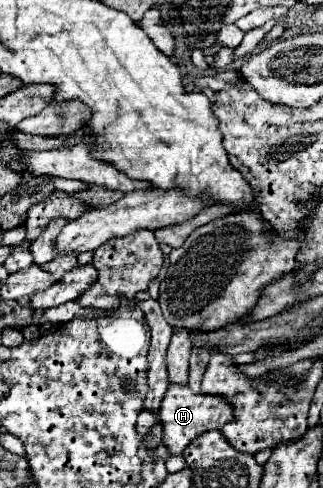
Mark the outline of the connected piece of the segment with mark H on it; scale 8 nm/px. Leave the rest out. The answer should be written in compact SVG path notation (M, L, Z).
M171 383L159 407L159 419L163 425L163 445L171 451L171 455L179 455L197 435L211 429L221 429L227 421L231 421L233 407L223 395L191 395L189 385Z

